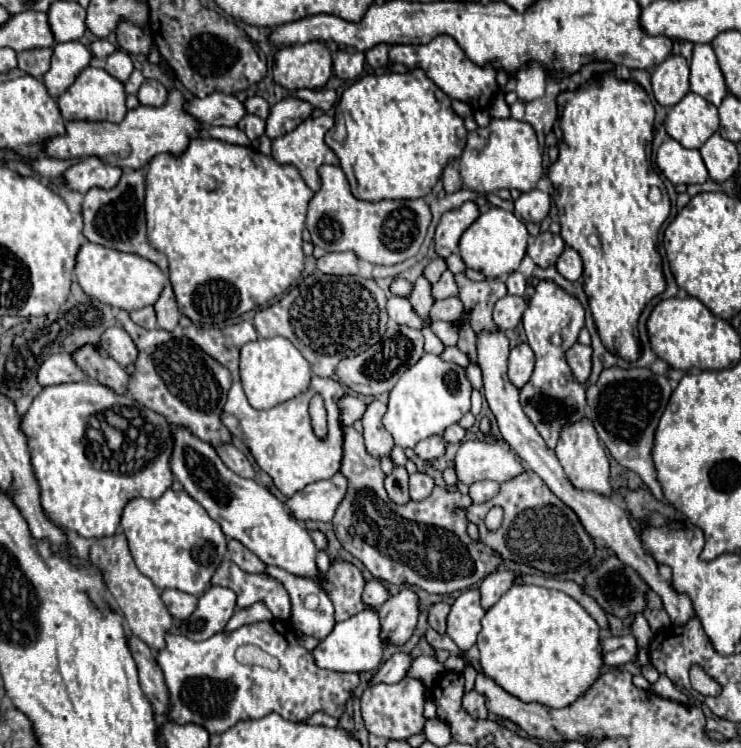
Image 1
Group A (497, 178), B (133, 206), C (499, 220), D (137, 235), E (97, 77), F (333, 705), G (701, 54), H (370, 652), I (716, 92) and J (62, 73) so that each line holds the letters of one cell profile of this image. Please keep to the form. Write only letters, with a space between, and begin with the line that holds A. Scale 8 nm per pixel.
A
B D
C
E
F
G I
H
J

